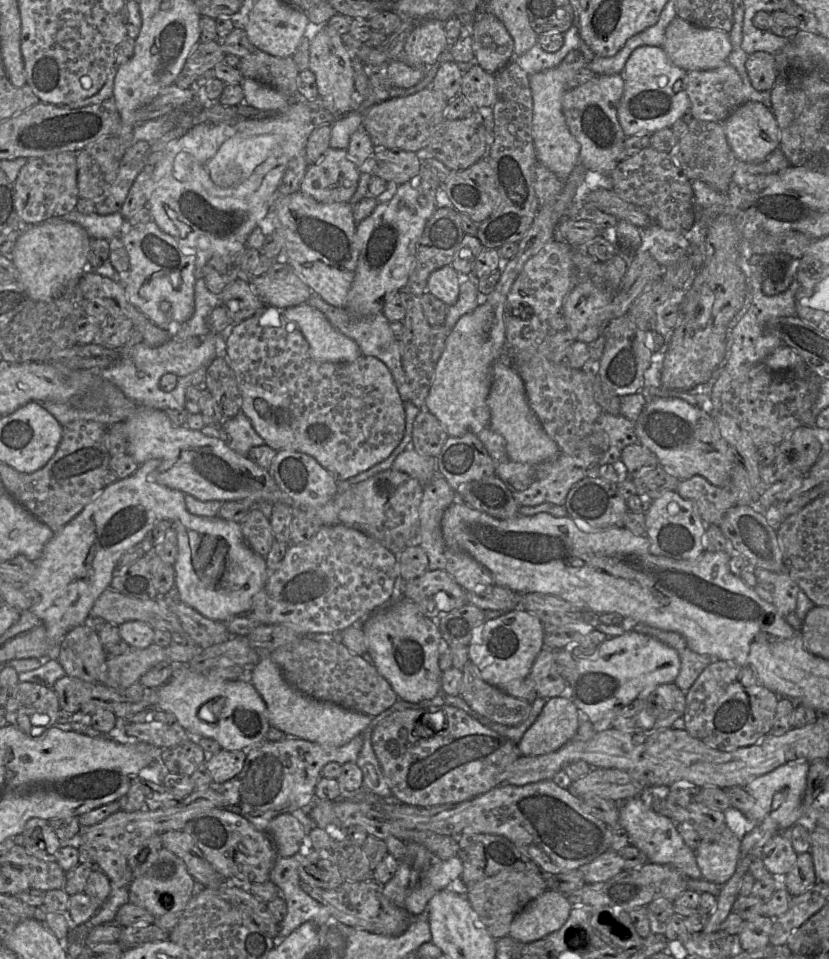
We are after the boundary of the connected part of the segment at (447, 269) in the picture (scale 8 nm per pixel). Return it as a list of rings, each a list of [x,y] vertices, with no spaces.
[[[447,265],[429,275],[426,291],[451,306],[457,302],[460,284],[461,275],[451,265]]]

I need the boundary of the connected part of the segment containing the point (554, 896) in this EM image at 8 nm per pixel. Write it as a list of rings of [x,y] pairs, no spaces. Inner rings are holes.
[[[547,889],[515,916],[508,936],[521,943],[540,940],[560,929],[571,910],[564,894]]]

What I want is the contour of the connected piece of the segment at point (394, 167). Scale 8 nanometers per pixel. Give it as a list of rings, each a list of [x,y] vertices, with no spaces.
[[[377,149],[370,159],[368,169],[372,175],[398,185],[418,177],[422,167],[422,155],[403,150]]]

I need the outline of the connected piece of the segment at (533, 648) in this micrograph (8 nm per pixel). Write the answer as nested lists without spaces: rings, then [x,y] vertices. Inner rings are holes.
[[[518,607],[497,618],[486,620],[468,646],[469,661],[479,670],[482,679],[515,698],[532,703],[538,696],[531,679],[531,670],[544,648],[544,627],[534,614]]]

